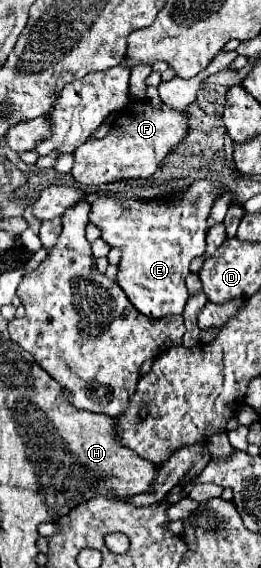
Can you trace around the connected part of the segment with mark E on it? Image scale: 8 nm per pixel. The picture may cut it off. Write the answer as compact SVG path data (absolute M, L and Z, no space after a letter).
M212 174L208 180L198 180L186 192L172 200L126 200L118 202L112 196L98 196L92 204L90 222L102 226L102 238L110 246L122 248L120 288L126 292L132 306L148 318L164 318L182 314L188 300L186 276L190 262L206 248L206 218L222 184Z

